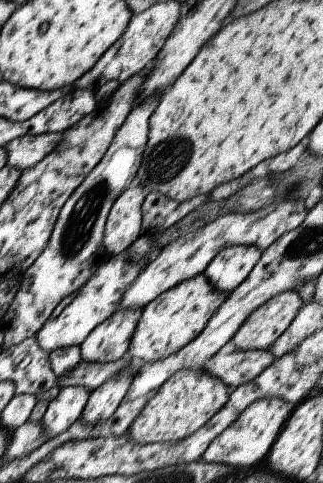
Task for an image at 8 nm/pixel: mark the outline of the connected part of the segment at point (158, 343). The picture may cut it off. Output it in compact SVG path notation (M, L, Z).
M204 274L185 280L167 290L143 308L137 328L131 336L127 357L144 364L176 354L183 346L199 336L203 328L207 326L207 320L211 319L215 310L221 306L227 296L227 292L223 292L223 294L215 292L215 288L211 288L211 284Z

